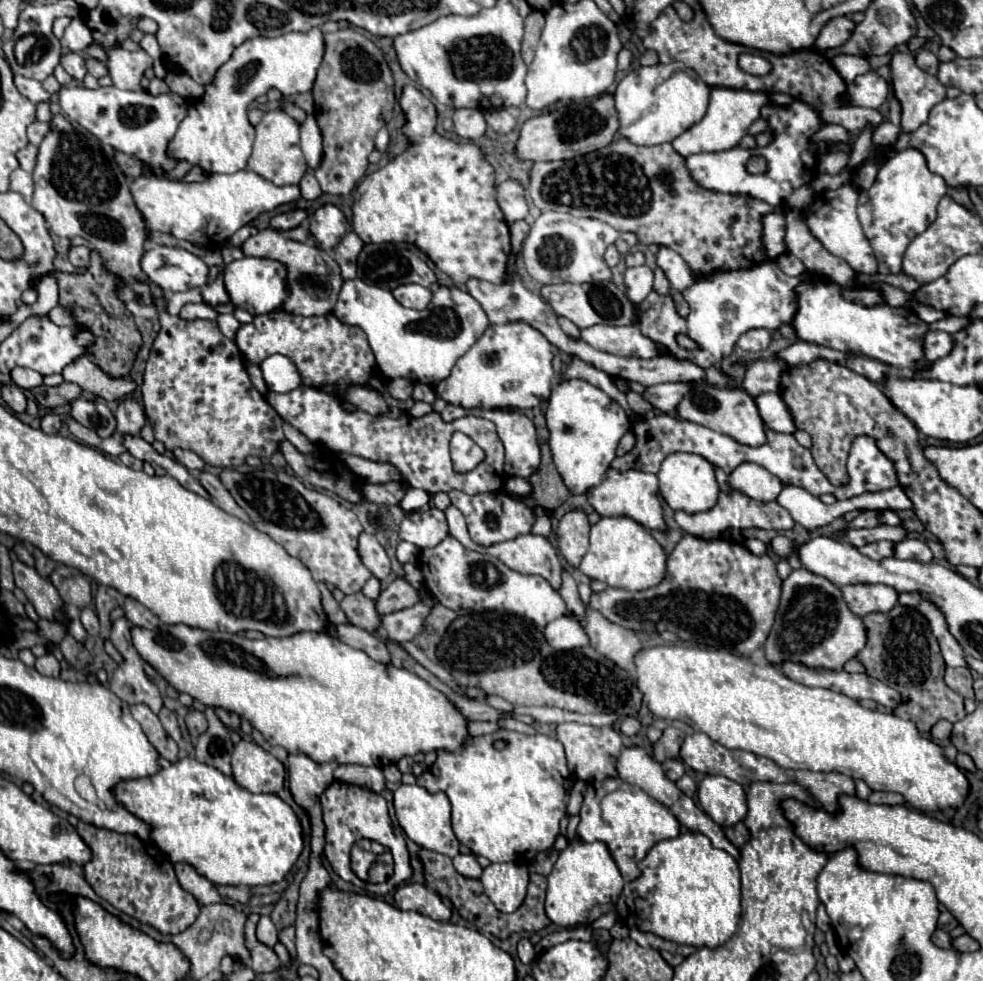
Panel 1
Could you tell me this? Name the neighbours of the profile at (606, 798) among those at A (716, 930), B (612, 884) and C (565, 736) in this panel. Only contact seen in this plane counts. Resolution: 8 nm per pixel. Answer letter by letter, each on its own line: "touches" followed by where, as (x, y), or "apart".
A: touches (648, 852)
B: touches (608, 850)
C: touches (602, 779)

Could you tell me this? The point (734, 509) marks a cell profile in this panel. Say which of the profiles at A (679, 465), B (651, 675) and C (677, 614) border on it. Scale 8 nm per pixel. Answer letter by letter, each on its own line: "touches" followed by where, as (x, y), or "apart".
A: touches (701, 510)
B: apart
C: touches (703, 537)

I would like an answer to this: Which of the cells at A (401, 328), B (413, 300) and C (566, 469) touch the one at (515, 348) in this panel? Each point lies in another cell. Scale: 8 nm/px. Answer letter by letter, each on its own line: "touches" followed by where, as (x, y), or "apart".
A: touches (462, 355)
B: apart
C: touches (550, 392)

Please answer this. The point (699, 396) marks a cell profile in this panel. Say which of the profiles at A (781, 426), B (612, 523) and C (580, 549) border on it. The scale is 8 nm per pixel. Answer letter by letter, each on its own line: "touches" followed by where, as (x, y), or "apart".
A: touches (758, 413)
B: apart
C: apart

